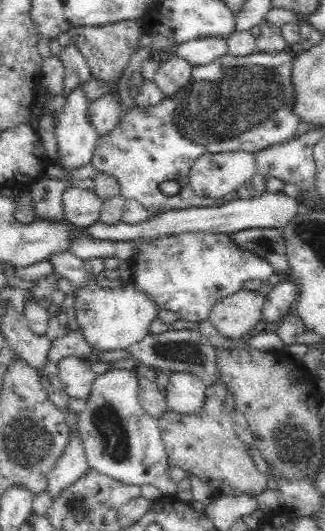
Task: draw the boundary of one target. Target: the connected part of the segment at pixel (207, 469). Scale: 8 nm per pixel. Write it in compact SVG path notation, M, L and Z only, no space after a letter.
M211 383L206 387L203 407L191 419L171 410L158 419L167 461L170 466L181 467L189 476L199 477L207 483L215 497L241 493L256 496L267 489L267 476L257 468L247 446L237 438L231 411L225 406L227 394L225 384Z

